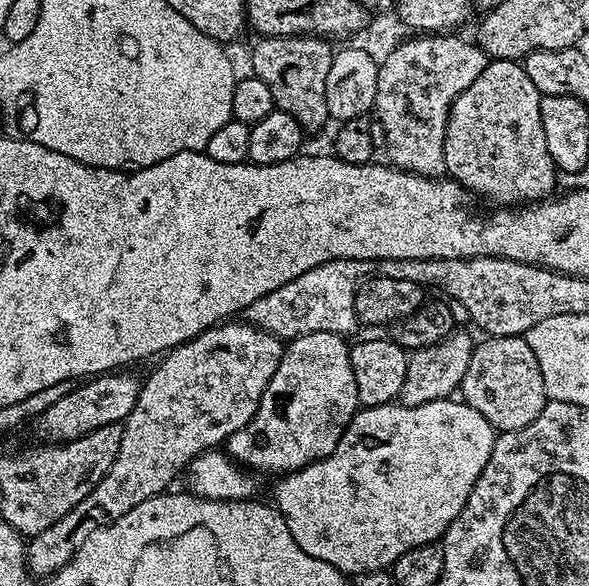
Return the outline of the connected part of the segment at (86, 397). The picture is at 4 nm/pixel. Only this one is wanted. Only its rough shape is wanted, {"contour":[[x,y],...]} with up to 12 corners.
{"contour":[[114,370],[81,382],[35,426],[64,442],[121,424],[142,381]]}

